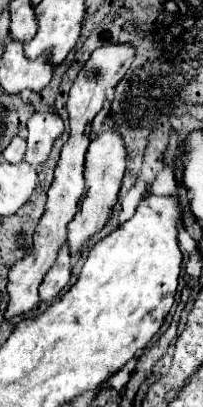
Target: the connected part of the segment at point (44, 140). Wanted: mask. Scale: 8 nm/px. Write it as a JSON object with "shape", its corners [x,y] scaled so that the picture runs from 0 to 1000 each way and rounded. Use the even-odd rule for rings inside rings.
{"shape":[[[167,278],[138,297],[138,371],[118,396],[148,405],[217,400],[305,322],[315,297],[276,278]]]}

